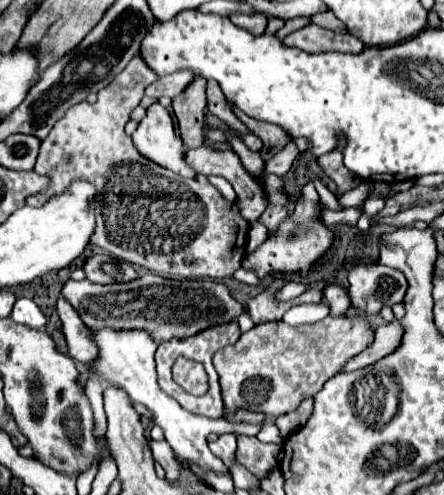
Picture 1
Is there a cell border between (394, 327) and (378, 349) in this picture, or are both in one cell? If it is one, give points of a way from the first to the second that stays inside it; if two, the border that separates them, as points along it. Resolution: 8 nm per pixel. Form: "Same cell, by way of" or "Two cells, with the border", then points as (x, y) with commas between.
Same cell, by way of (385, 338)

